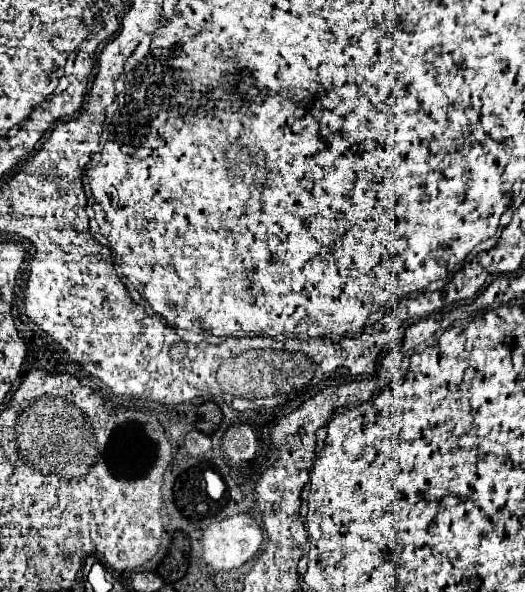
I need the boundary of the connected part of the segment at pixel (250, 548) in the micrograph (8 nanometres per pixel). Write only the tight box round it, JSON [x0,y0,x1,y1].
[203,515,263,569]

